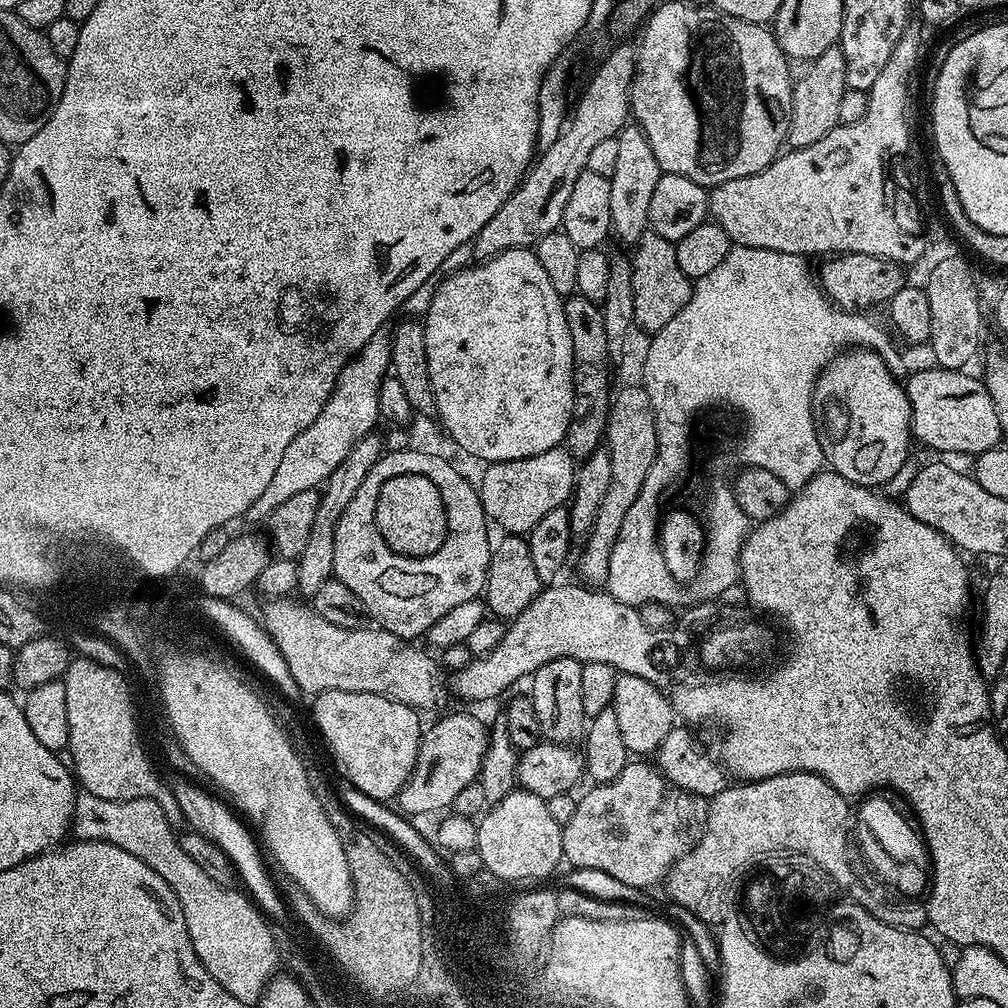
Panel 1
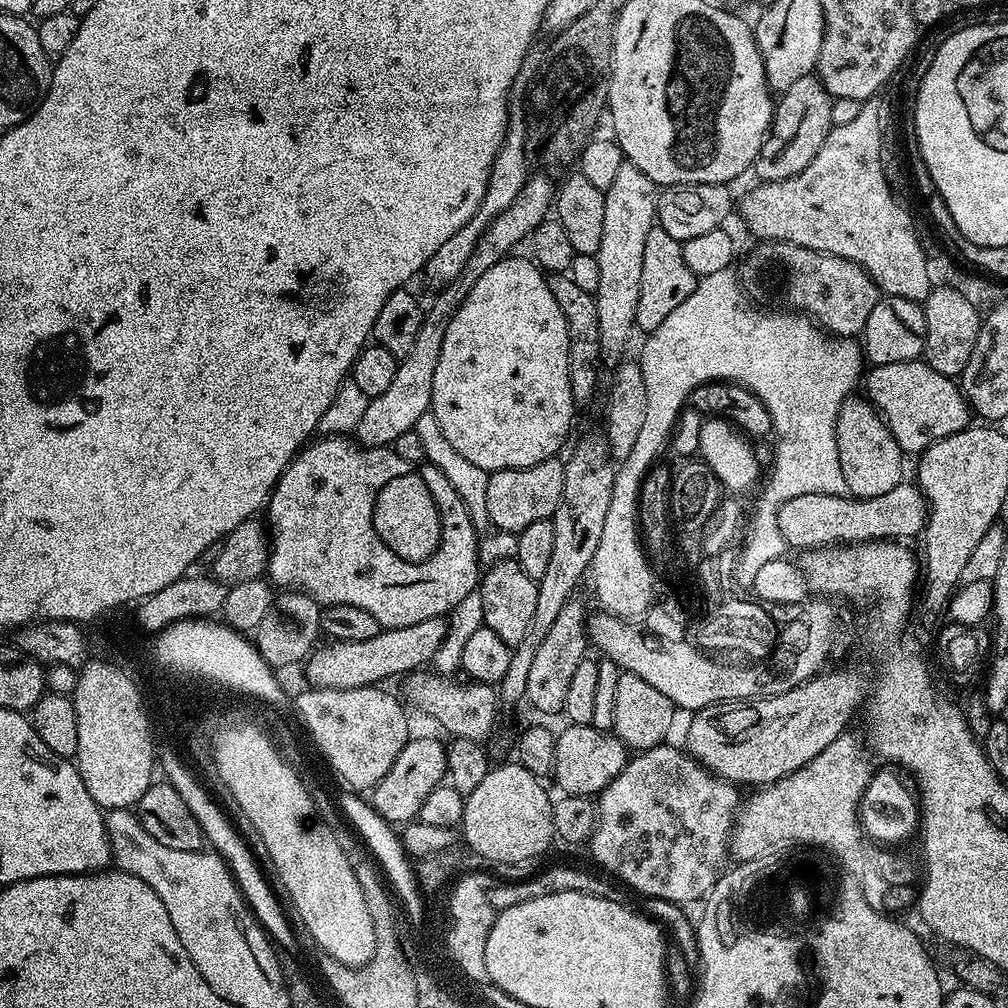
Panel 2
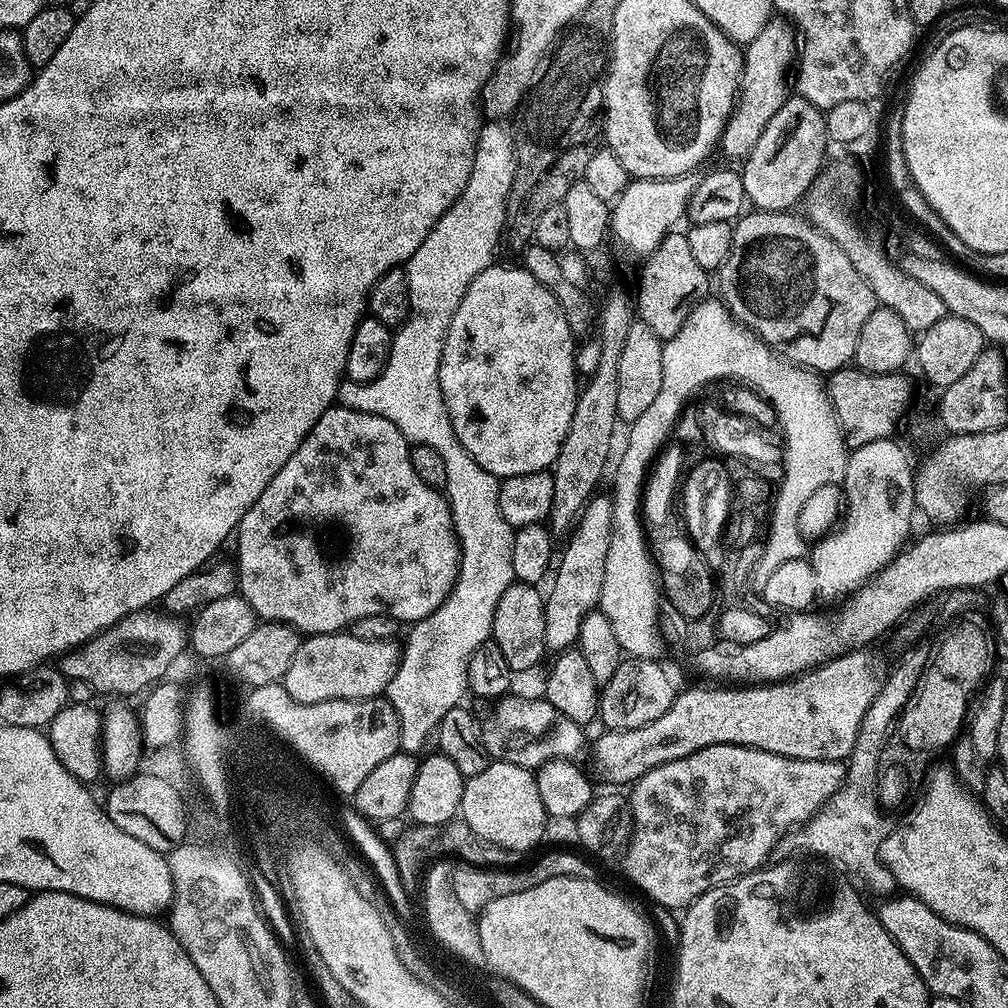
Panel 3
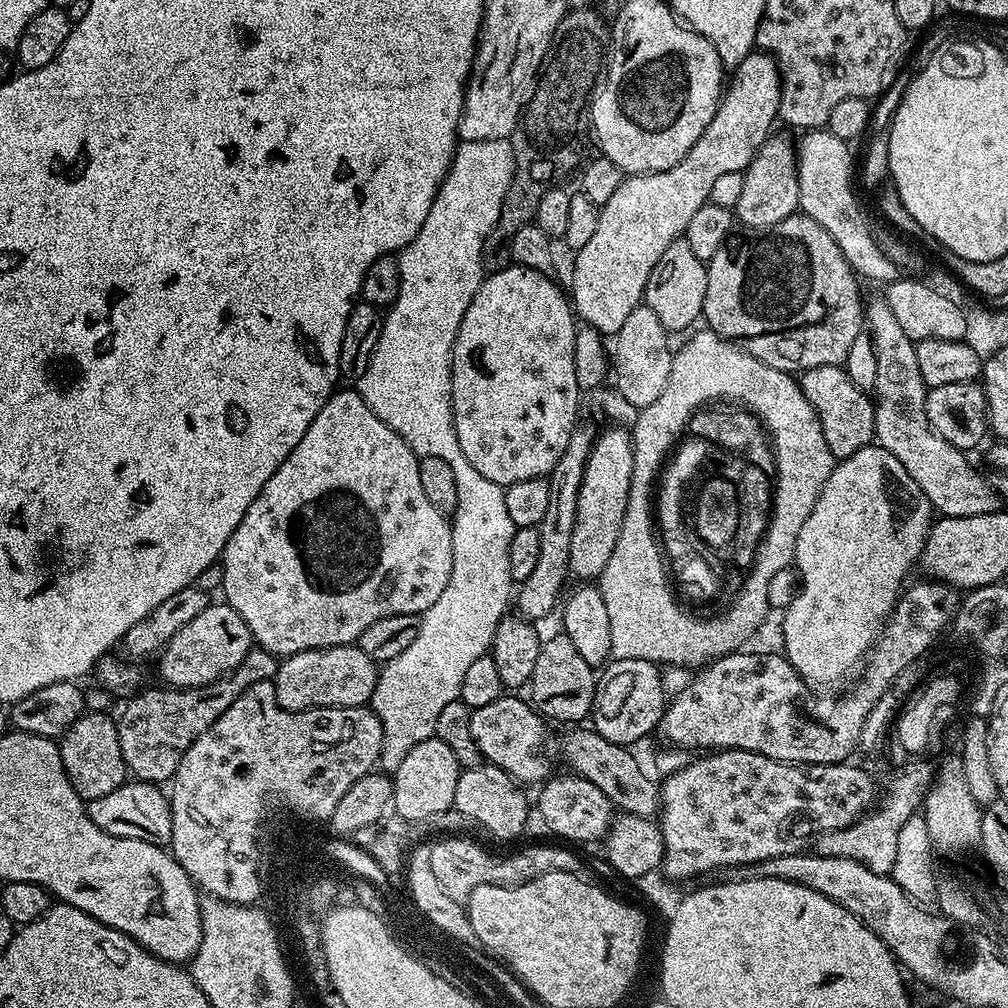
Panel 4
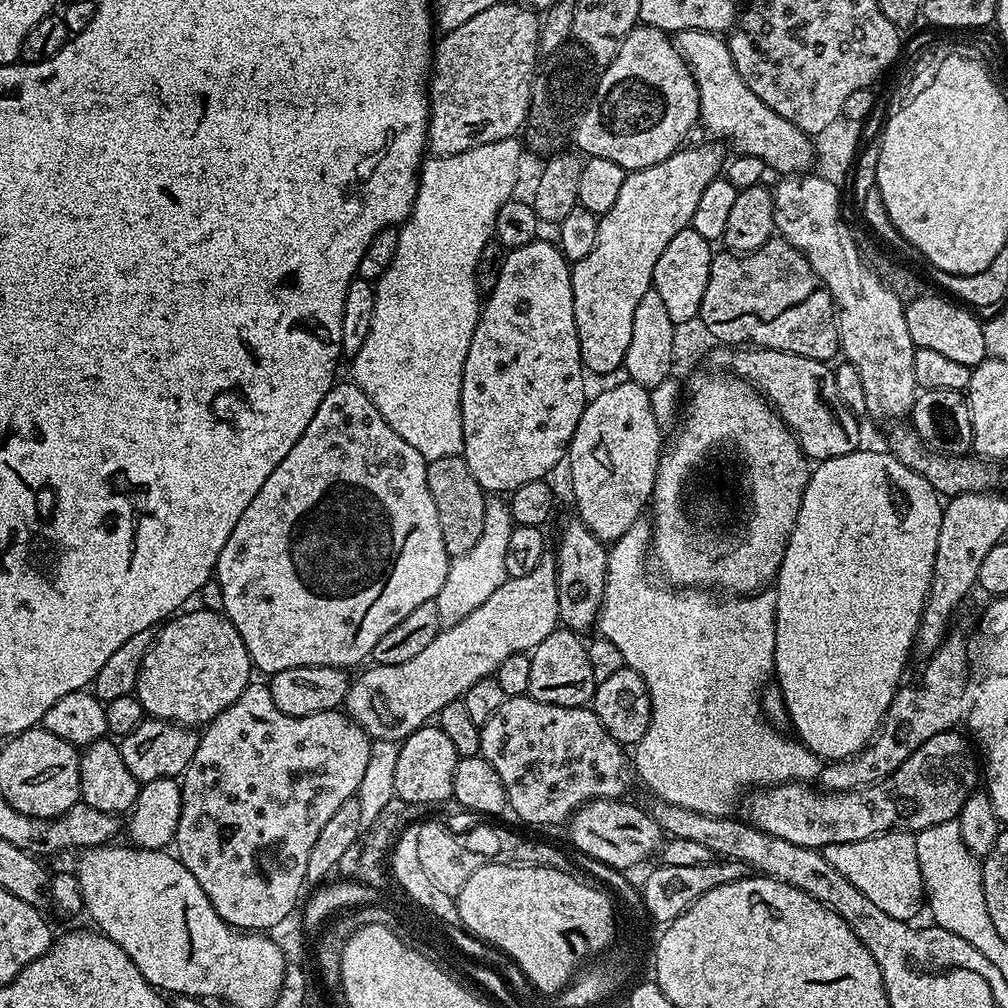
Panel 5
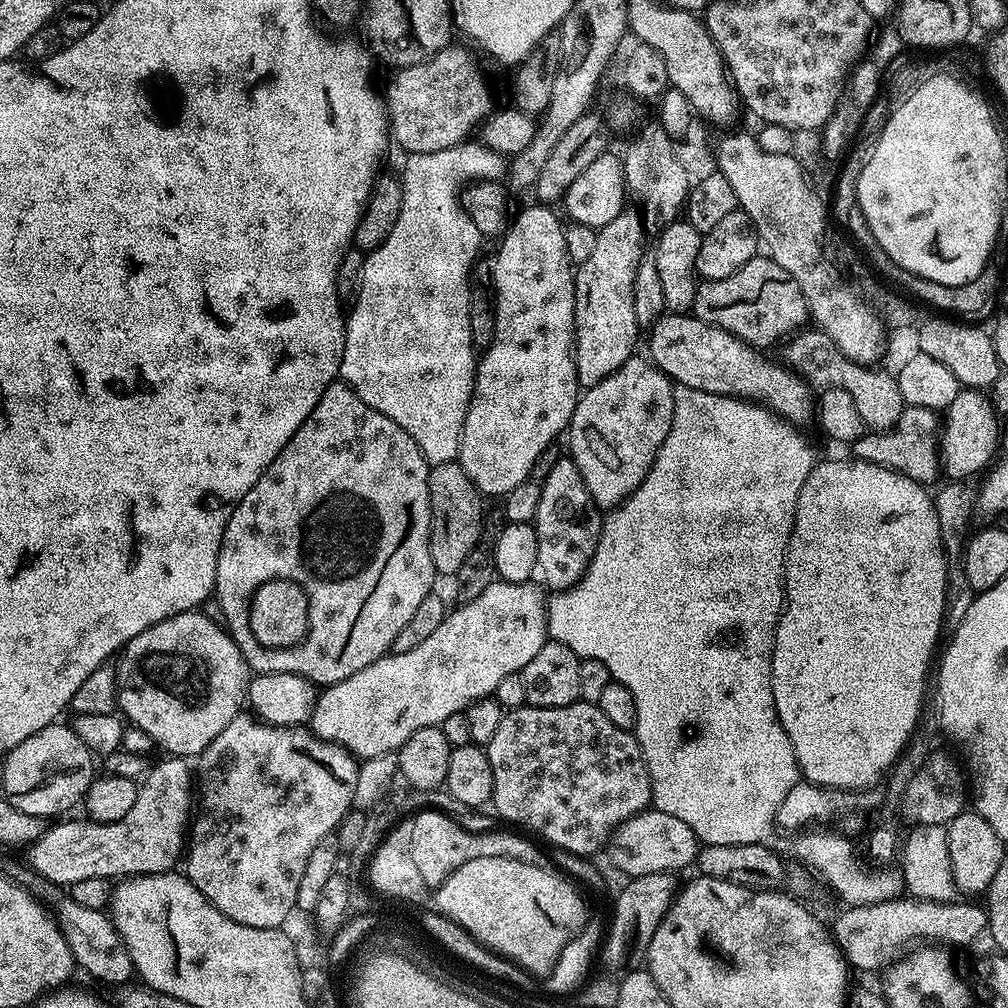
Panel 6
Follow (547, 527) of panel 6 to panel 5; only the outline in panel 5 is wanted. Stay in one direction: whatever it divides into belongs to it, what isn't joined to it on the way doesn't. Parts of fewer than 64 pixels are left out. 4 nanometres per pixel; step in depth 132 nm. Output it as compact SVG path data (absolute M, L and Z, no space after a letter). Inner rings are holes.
M571 518L560 528L560 541L556 544L556 577L558 578L558 614L560 624L577 634L584 634L600 618L604 601L604 579L608 573L609 549L605 541L590 534L588 527L578 518Z

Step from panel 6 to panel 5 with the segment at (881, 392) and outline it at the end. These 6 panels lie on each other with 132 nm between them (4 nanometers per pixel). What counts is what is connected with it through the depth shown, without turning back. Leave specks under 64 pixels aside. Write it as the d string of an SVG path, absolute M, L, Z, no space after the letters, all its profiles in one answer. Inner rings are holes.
M896 422L889 428L892 429L888 432L887 451L891 452L894 458L898 458L902 466L910 466L914 474L926 478L926 482L930 482L932 489L940 493L941 497L951 498L967 492L987 492L997 487L996 479L1000 472L993 461L981 460L972 454L946 456L943 452L934 452L908 422Z

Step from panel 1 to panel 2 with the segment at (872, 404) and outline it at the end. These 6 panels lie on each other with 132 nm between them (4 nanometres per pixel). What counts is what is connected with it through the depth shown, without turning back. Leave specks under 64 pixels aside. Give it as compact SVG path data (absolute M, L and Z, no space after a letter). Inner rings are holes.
M849 398L838 410L836 419L836 441L842 462L842 478L846 478L848 492L853 497L872 497L884 494L905 479L905 453L901 452L898 442L874 405L867 399Z

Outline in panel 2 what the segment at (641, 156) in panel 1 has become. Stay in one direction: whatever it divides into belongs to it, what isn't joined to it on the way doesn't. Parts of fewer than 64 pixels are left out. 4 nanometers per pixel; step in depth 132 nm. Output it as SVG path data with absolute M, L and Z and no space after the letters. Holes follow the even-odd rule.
M627 162L618 169L614 182L604 189L606 222L602 222L602 242L595 254L598 290L594 295L598 306L600 358L605 369L615 369L625 359L624 347L636 328L638 286L642 286L642 253L646 247L646 234L650 234L657 223L657 199L658 185L646 178L638 166Z

